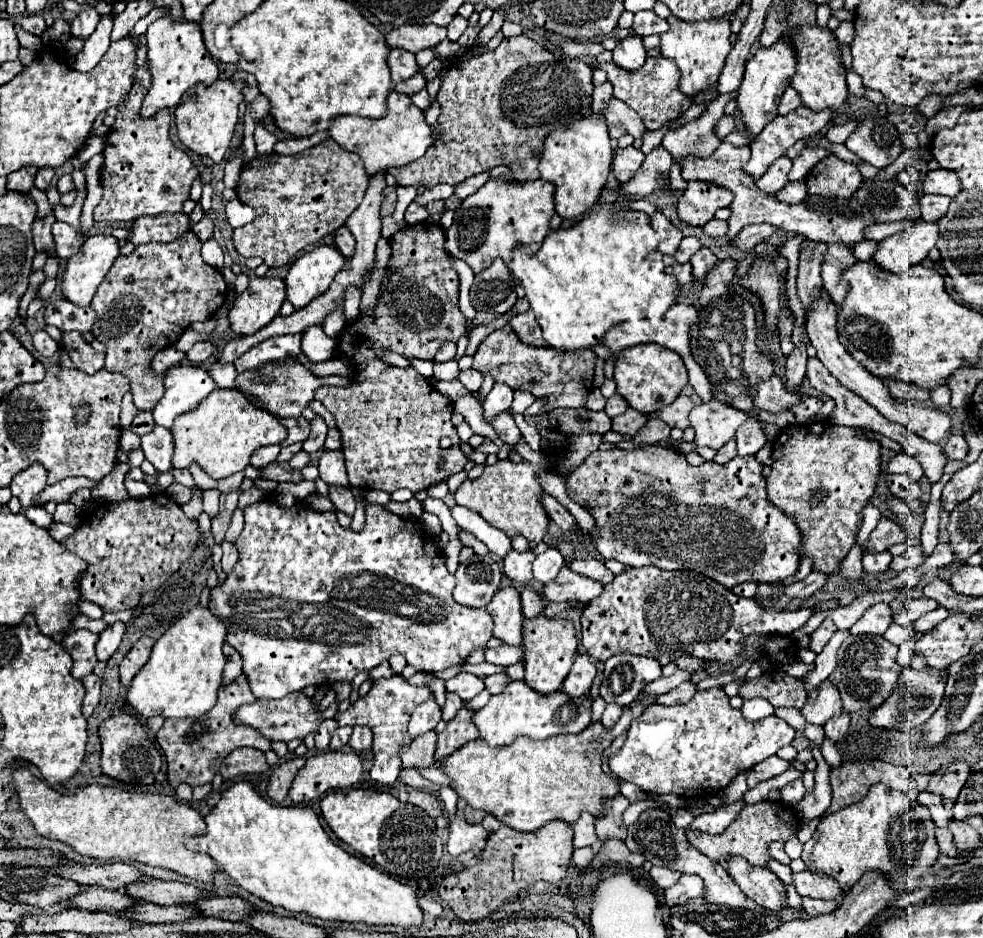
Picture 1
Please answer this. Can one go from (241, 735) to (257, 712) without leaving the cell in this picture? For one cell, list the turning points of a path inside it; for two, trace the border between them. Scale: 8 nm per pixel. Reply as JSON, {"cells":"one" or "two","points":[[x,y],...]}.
{"cells":"two","points":[[256,699],[253,703],[243,704],[240,708],[237,708],[237,711],[233,714],[233,720],[236,725],[254,728],[264,737]]}

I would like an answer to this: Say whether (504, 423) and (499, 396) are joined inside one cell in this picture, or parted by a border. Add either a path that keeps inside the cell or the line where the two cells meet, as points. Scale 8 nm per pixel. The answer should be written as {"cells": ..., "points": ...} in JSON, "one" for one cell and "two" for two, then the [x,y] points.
{"cells":"two","points":[[491,423],[499,414],[509,411]]}

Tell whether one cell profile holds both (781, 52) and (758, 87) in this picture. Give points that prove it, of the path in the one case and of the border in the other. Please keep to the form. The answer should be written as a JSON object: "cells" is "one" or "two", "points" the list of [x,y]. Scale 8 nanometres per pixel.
{"cells":"one","points":[[758,82]]}

